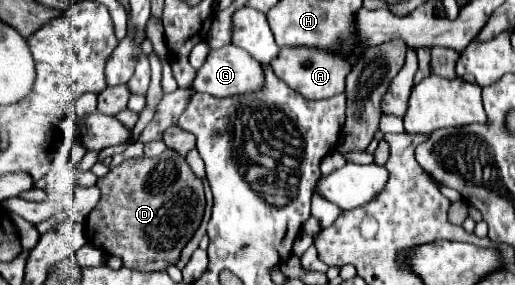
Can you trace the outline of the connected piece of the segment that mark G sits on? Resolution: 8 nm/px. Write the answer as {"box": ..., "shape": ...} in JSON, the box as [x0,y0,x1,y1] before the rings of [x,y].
{"box":[192,44,264,98],"shape":[[[230,44],[230,46],[224,46],[220,50],[210,50],[208,62],[204,62],[204,66],[198,70],[192,88],[196,92],[206,92],[206,94],[212,94],[216,98],[252,94],[252,92],[264,88],[264,68],[246,50],[240,50],[240,48]]]}

